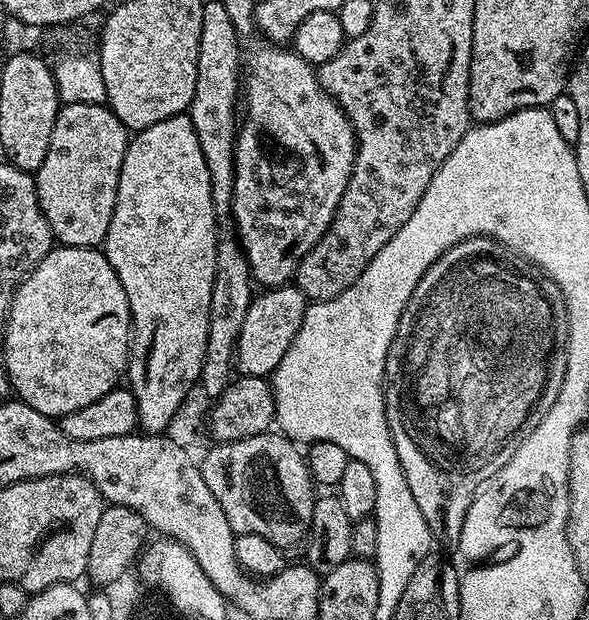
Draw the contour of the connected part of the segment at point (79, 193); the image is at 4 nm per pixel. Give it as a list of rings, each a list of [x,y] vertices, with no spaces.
[[[99,103],[62,106],[55,117],[55,129],[51,129],[47,157],[43,157],[43,165],[35,172],[43,217],[47,217],[47,225],[51,225],[53,238],[60,246],[100,248],[104,244],[130,138],[130,132],[108,106]]]

